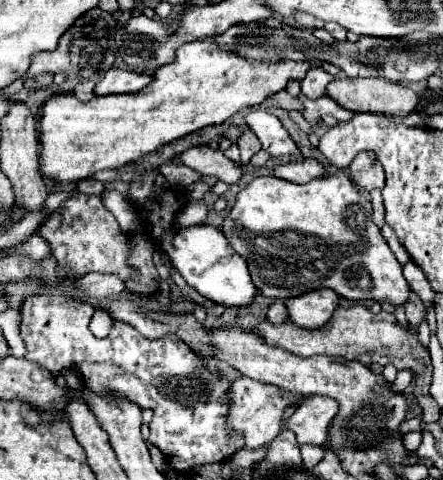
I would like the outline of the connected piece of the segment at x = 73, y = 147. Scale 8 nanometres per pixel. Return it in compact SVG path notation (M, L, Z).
M213 39L185 43L175 55L175 61L157 69L153 83L139 93L105 95L87 103L75 95L51 97L39 119L41 175L51 183L73 183L103 169L123 167L187 133L223 123L233 113L263 103L289 79L301 81L309 69L309 63L297 61L252 63L223 53Z

